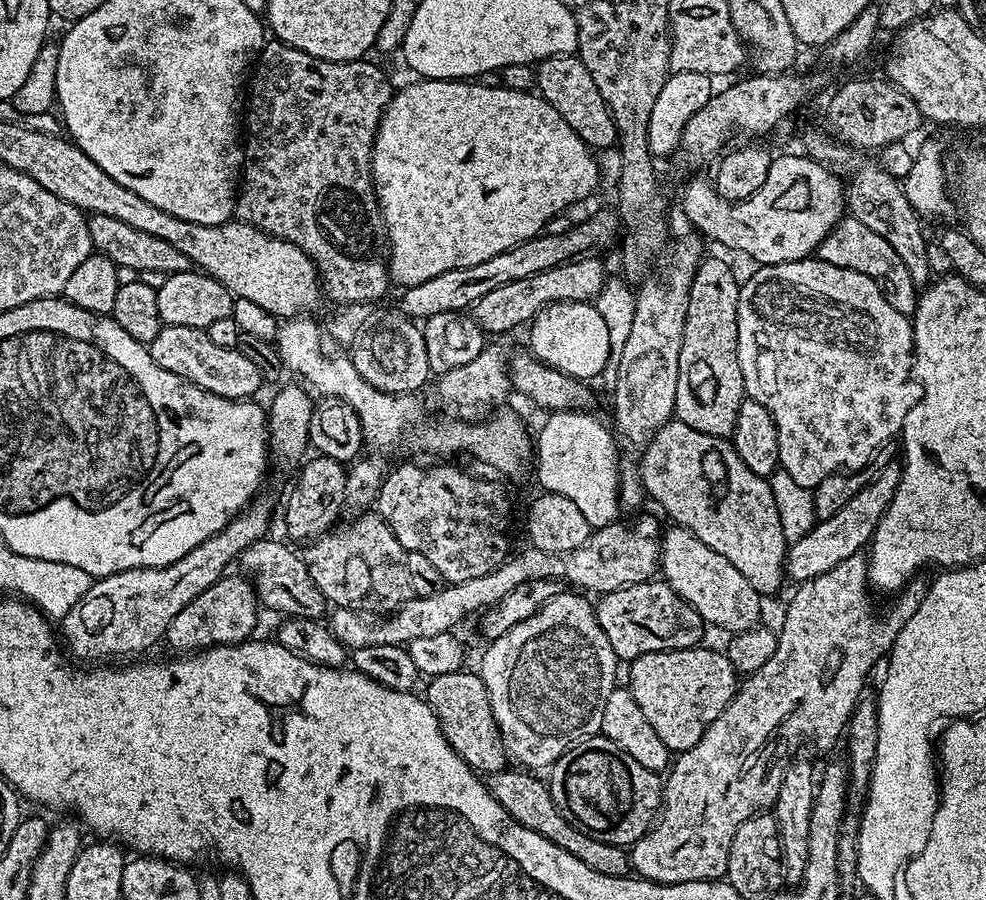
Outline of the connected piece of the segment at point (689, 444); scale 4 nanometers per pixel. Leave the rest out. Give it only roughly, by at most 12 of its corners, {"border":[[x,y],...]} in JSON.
{"border":[[673,418],[645,493],[761,597],[790,542],[771,483],[731,439]]}

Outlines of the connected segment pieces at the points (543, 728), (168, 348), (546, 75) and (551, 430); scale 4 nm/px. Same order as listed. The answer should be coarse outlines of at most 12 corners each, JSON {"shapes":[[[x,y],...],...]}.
{"shapes":[[[563,590],[478,674],[504,751],[551,769],[597,735],[618,661]],[[161,327],[148,353],[203,392],[247,400],[260,368],[203,328]],[[579,55],[535,65],[536,84],[589,148],[617,143]],[[551,413],[535,437],[540,488],[595,530],[622,512],[609,425]]]}

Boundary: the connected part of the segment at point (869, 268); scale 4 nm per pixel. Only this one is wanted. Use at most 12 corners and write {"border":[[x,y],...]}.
{"border":[[837,224],[818,259],[866,274],[898,314],[916,311],[918,286],[868,224]]}

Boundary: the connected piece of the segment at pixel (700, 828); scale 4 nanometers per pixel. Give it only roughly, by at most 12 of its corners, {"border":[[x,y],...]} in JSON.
{"border":[[857,554],[662,780],[637,877],[724,880],[779,760],[828,752],[928,584],[872,612]]}

